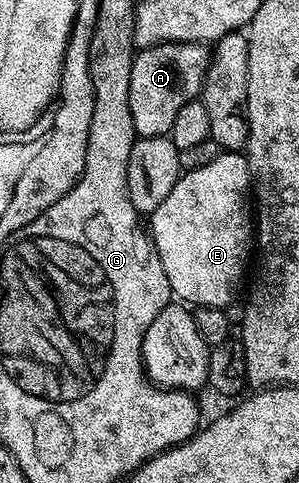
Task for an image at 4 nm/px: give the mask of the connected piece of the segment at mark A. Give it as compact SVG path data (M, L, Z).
M163 42L143 47L133 57L130 68L130 116L134 116L134 128L139 137L159 138L171 131L174 116L178 116L182 104L199 99L209 61L209 47L202 42Z

